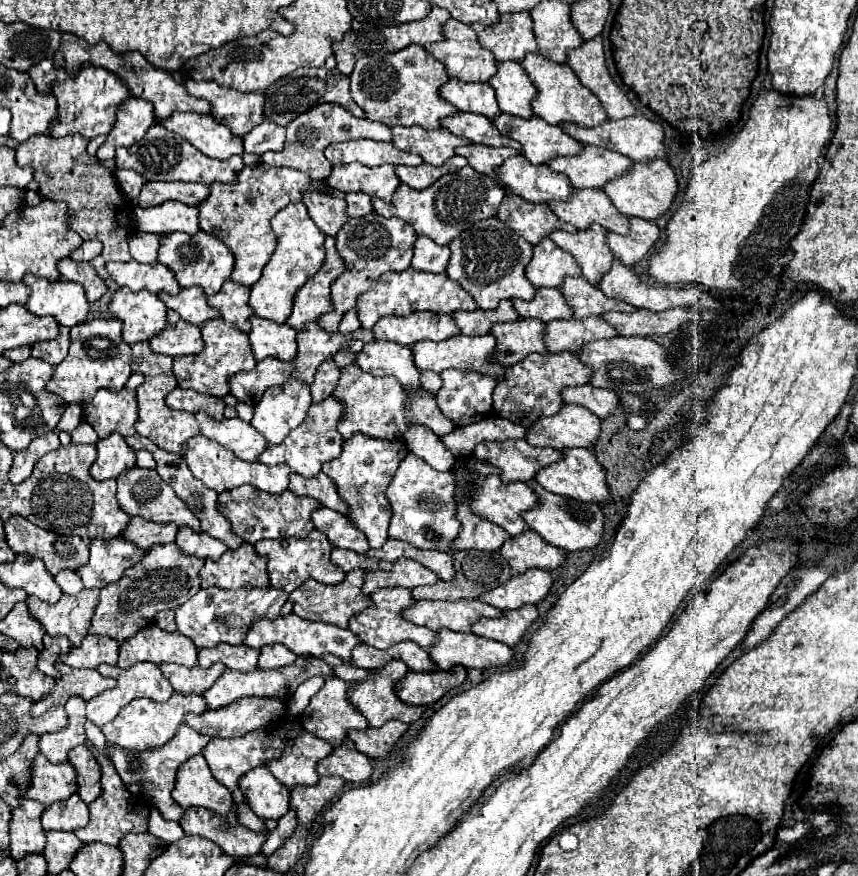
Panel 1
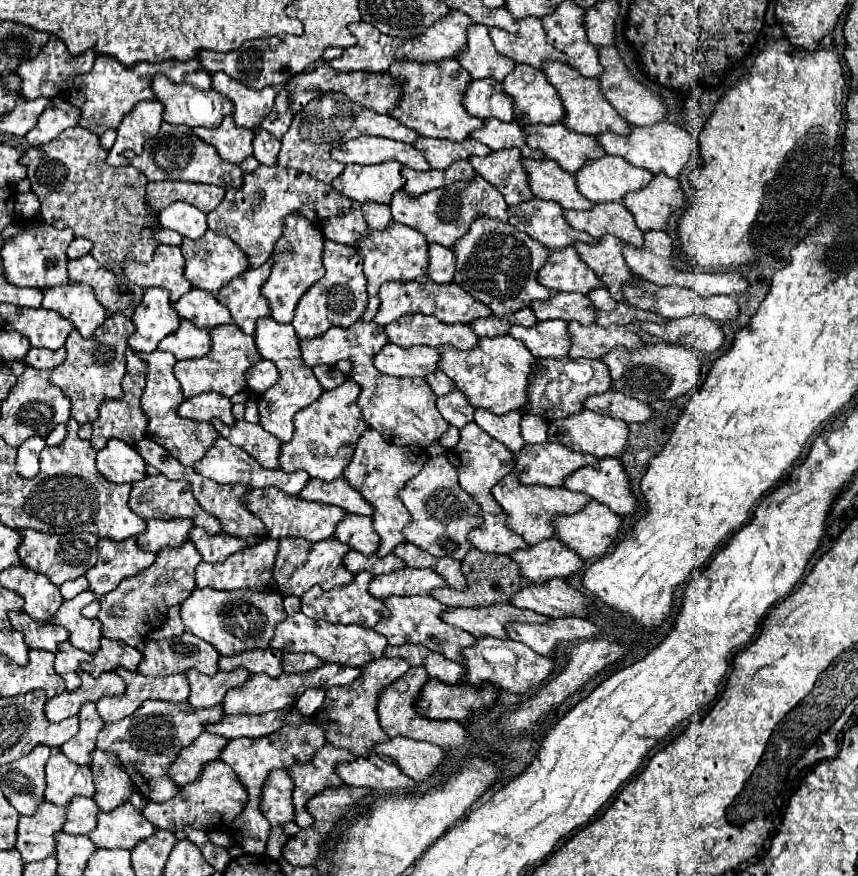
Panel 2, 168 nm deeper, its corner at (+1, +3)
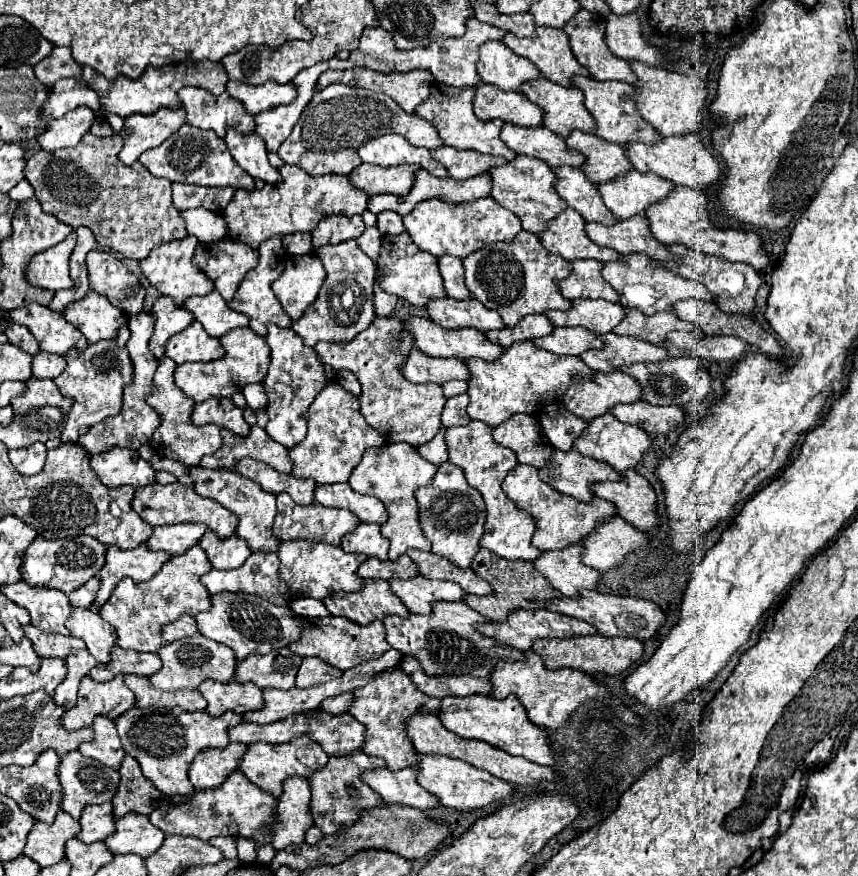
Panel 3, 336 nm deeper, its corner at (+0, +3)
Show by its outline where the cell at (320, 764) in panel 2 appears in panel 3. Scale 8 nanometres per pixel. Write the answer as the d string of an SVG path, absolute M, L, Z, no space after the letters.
M363 751L351 753L347 757L329 757L329 763L315 775L311 775L311 791L313 791L313 799L311 799L311 813L315 819L315 825L325 833L331 835L339 829L345 829L347 825L353 825L355 821L359 821L359 817L363 817L363 809L375 809L379 805L385 805L383 799L379 797L379 793L375 793L369 785L363 783L361 775L365 771L371 769L381 769L385 767L385 761L379 757L371 757Z

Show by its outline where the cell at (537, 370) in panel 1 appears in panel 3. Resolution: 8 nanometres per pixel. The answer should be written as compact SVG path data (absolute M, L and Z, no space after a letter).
M595 371L593 381L573 381L561 401L577 417L591 421L619 403L641 401L641 391L639 381L623 371Z

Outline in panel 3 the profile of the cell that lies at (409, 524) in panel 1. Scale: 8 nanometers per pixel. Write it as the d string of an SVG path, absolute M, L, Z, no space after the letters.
M447 461L443 467L439 467L437 475L427 487L415 491L415 497L419 501L421 529L433 545L431 551L451 559L461 569L469 569L475 559L475 553L479 551L479 539L485 533L483 525L487 509L481 499L481 493L467 483L459 467Z

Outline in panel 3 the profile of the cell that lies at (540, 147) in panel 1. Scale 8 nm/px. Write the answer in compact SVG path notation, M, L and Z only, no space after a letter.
M573 131L567 137L567 147L577 149L587 157L587 163L581 169L593 183L611 181L623 173L629 173L633 167L631 161L627 161L625 149L621 145L599 141L599 137L593 133L587 135L583 131Z

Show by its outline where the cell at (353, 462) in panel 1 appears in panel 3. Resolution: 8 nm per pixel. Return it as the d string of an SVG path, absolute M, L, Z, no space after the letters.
M385 443L379 449L367 449L363 453L361 463L353 469L349 477L349 485L355 493L361 495L373 495L379 501L383 501L387 509L387 523L381 527L383 537L391 541L389 559L395 561L401 557L407 549L419 549L419 551L431 551L431 543L423 535L419 527L419 503L415 499L415 489L425 487L437 473L437 467L425 461L415 447L407 443Z

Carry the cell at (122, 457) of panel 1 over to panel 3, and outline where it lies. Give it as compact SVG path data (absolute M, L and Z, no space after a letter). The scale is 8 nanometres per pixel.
M115 447L109 453L95 453L91 457L91 467L107 487L145 487L153 485L155 481L155 469L139 457L137 451Z

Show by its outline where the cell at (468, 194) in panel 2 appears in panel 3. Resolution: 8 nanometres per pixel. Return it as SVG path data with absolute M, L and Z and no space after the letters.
M491 197L473 201L467 205L453 205L453 203L443 203L437 199L423 201L409 215L403 217L403 223L405 223L407 233L415 241L415 245L419 245L419 249L431 253L433 257L453 255L459 259L465 259L471 253L495 241L513 241L517 233L521 231L519 217L503 209Z

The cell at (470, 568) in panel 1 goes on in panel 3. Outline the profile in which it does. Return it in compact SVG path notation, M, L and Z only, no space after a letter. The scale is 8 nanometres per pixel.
M479 549L475 561L473 561L473 571L485 579L493 587L493 595L477 597L477 595L467 595L465 603L485 615L489 621L505 621L511 611L515 609L545 609L549 601L559 597L559 593L553 589L553 585L535 569L533 563L529 561L507 561L503 557L495 557L489 549Z

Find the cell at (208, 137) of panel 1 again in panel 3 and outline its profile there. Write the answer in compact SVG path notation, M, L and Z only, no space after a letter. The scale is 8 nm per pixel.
M235 129L227 131L227 147L233 159L243 167L251 177L261 179L265 183L279 183L281 175L275 167L271 167L267 159L267 149L263 145L263 139L255 133L241 135Z

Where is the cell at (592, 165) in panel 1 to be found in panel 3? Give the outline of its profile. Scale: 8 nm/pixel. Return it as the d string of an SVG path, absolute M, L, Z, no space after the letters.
M631 169L625 177L601 183L601 197L617 219L629 219L633 215L643 215L647 207L661 201L671 193L675 185L667 179L659 179L653 173L639 173Z

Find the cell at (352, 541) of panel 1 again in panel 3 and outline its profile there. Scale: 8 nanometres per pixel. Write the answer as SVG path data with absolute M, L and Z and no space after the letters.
M361 523L355 531L351 531L343 537L341 547L345 553L363 553L363 555L387 561L389 541L381 535L379 525Z

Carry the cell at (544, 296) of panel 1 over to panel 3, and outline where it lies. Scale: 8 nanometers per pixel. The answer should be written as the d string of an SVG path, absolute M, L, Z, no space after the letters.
M579 299L569 311L547 311L547 317L559 327L585 327L595 335L605 335L623 321L625 307L603 299Z

